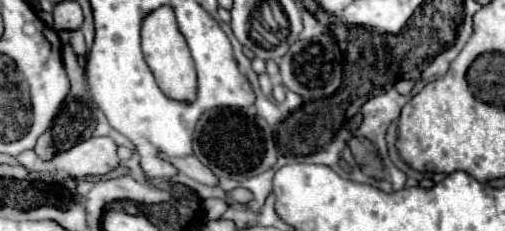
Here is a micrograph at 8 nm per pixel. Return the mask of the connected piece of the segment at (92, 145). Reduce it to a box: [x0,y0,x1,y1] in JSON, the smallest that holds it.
[51,137,119,179]

